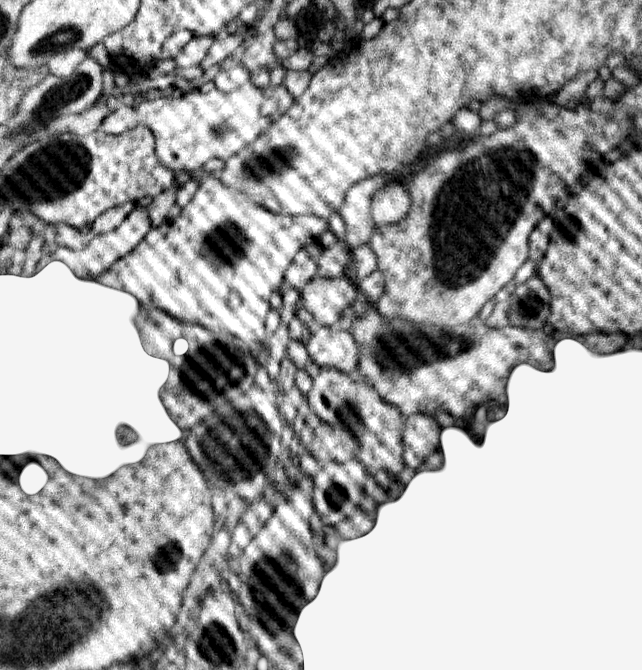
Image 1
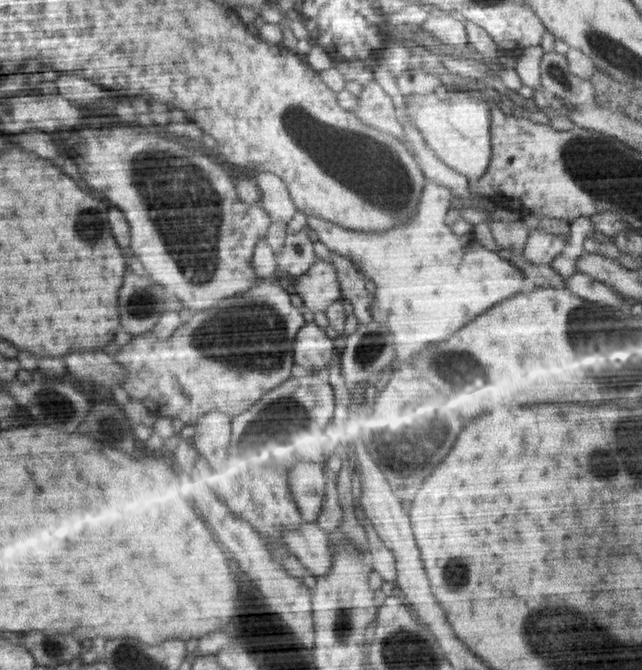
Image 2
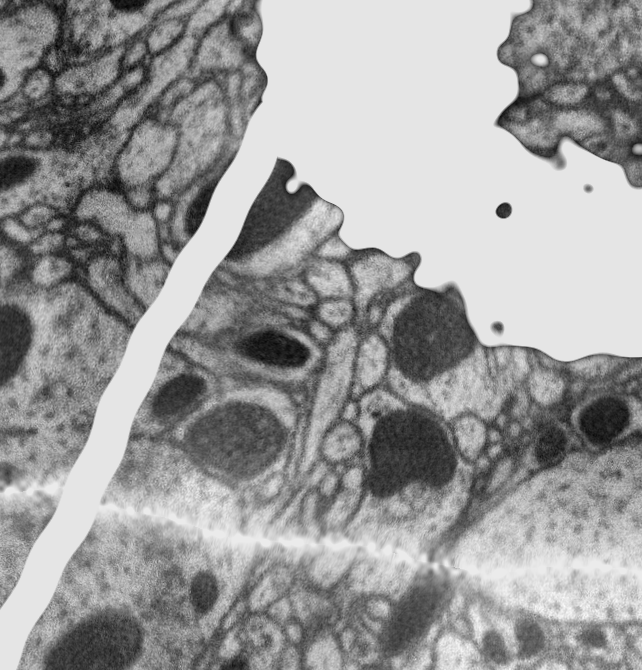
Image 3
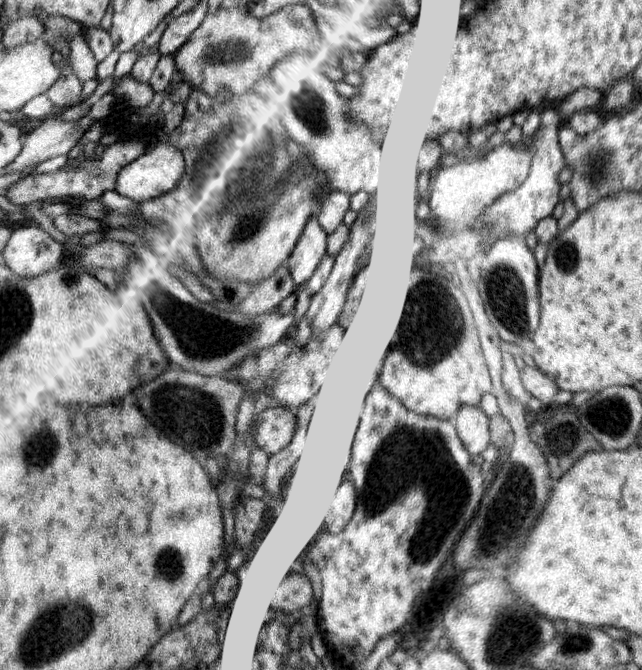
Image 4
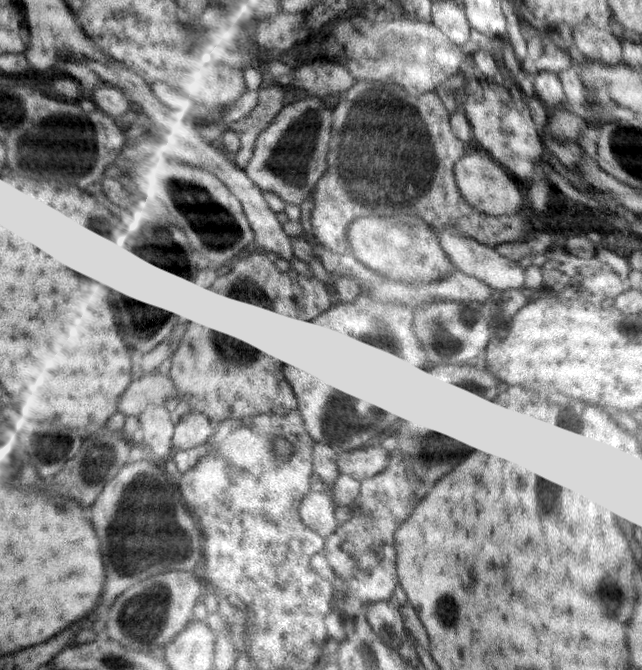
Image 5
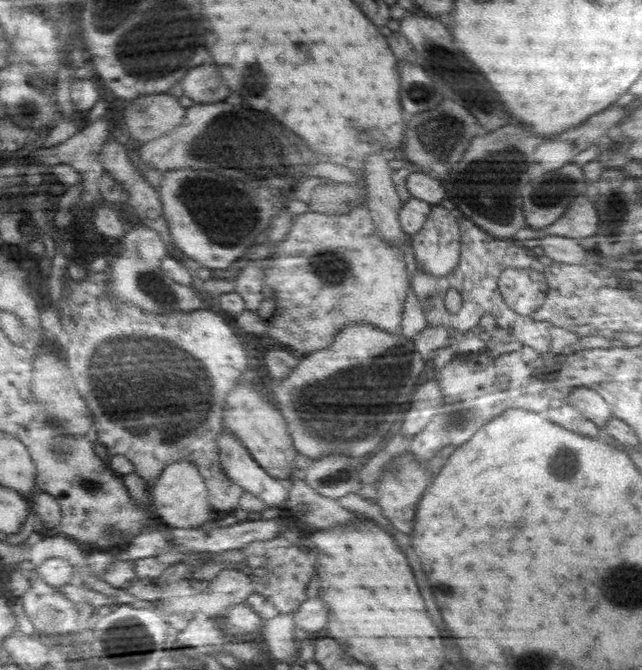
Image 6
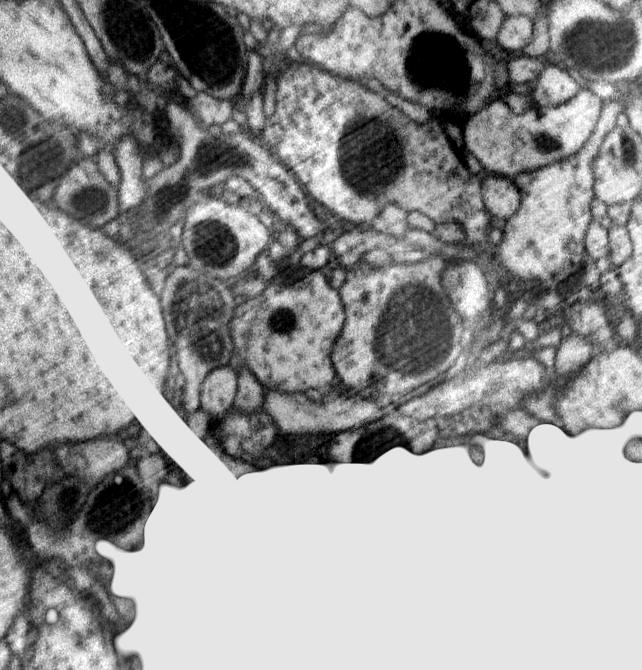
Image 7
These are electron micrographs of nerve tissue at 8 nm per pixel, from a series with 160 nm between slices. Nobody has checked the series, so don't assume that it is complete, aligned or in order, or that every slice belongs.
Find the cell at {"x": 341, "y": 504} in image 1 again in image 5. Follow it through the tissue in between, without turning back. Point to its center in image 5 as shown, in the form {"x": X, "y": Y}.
{"x": 317, "y": 514}

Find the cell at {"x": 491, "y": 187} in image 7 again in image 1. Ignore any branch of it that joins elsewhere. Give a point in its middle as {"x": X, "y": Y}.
{"x": 199, "y": 127}

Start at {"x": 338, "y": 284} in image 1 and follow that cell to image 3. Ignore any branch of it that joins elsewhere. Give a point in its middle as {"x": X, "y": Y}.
{"x": 327, "y": 276}

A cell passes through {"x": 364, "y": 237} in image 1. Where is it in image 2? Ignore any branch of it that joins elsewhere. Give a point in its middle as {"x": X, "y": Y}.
{"x": 275, "y": 200}

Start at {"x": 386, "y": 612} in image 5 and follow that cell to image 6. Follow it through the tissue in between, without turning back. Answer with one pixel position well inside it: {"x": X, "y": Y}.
{"x": 590, "y": 404}

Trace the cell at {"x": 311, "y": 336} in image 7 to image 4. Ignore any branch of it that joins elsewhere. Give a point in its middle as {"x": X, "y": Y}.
{"x": 437, "y": 349}

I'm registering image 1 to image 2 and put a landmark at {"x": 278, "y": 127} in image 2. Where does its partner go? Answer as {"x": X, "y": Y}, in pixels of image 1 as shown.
{"x": 364, "y": 129}

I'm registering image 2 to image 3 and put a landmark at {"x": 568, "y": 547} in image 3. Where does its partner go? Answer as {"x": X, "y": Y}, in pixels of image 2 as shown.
{"x": 77, "y": 550}

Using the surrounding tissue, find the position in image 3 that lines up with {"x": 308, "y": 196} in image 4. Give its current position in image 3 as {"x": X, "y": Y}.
{"x": 311, "y": 221}

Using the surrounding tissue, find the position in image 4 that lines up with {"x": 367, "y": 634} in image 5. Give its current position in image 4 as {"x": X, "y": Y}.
{"x": 285, "y": 629}

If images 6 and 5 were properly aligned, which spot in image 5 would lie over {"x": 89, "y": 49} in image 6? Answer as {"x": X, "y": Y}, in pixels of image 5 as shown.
{"x": 46, "y": 89}

